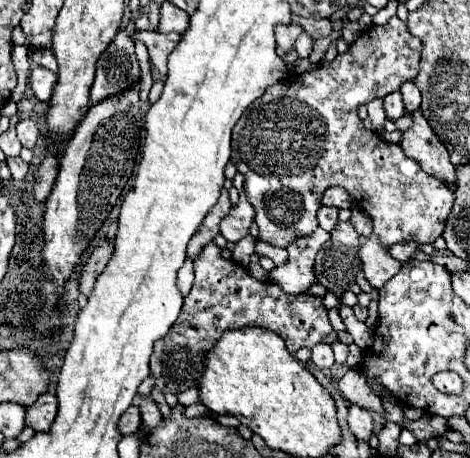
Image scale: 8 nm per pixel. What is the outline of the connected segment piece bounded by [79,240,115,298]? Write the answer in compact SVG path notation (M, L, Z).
M105 240L101 246L97 246L97 248L91 252L89 260L83 264L83 270L81 270L81 274L79 274L79 292L81 292L83 296L87 296L87 298L91 296L93 286L95 286L99 274L105 270L107 262L111 260L113 252L115 252L115 244L109 242L109 240Z

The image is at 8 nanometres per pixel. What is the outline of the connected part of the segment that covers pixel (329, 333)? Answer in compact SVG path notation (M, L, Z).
M209 242L195 260L195 282L191 294L183 302L177 322L171 326L167 336L155 342L151 354L151 374L155 382L153 386L163 394L177 394L189 390L191 386L197 386L205 370L207 352L219 340L203 336L223 336L229 330L239 330L245 326L259 326L279 334L291 354L303 346L313 348L319 342L337 342L337 330L329 322L323 298L313 294L293 296L283 292L271 280L257 280L241 264L225 260L219 254L215 242Z

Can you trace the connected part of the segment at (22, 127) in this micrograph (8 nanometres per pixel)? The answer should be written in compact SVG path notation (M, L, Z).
M21 120L17 124L17 136L19 136L19 140L25 148L33 150L35 144L37 144L37 138L39 138L39 130L37 130L33 120Z

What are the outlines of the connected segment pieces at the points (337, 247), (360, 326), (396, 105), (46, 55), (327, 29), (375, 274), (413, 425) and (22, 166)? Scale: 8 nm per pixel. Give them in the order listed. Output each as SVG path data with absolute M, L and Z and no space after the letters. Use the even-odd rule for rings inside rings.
M339 222L331 232L331 238L319 250L315 258L317 282L327 290L343 296L355 282L359 266L359 234L351 222Z
M343 304L343 306L339 308L339 312L341 312L341 318L343 318L345 326L347 326L347 332L353 336L355 344L357 344L359 348L367 350L367 348L371 346L371 342L373 342L373 338L371 338L373 330L371 330L365 322L359 322L359 320L355 318L355 314L353 314L353 310L351 310L349 306Z
M391 92L383 98L385 102L385 112L387 118L401 118L403 116L403 100L401 100L401 92Z
M29 50L29 58L35 60L35 64L39 66L45 66L45 68L51 68L53 72L57 72L57 60L51 52L47 50Z
M293 16L293 22L295 24L301 24L305 28L305 32L313 38L313 40L319 40L319 38L329 38L331 32L333 32L333 26L329 20L323 20L323 22L315 22L315 20L307 20L303 16Z
M375 234L369 236L369 240L361 246L361 262L363 262L365 278L375 288L381 288L403 266L399 260L389 256L387 246L383 246Z
M419 418L417 422L405 422L405 428L417 436L417 442L425 442L433 436L443 436L451 430L445 418Z
M17 156L17 158L9 158L9 160L7 160L7 166L9 166L9 170L11 170L13 180L23 180L23 178L27 176L29 164L25 164L19 156Z

